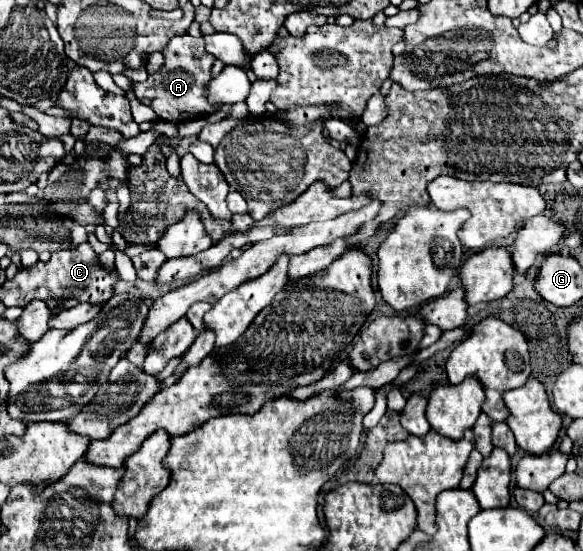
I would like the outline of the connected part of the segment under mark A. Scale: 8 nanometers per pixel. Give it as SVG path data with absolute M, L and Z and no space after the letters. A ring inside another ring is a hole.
M176 35L166 45L164 65L152 73L144 83L132 83L132 93L140 103L146 103L158 119L170 121L170 123L184 123L194 117L202 117L212 113L214 109L206 101L206 85L210 81L210 69L214 63L214 57L204 51L204 39L202 37L190 37L190 35Z

